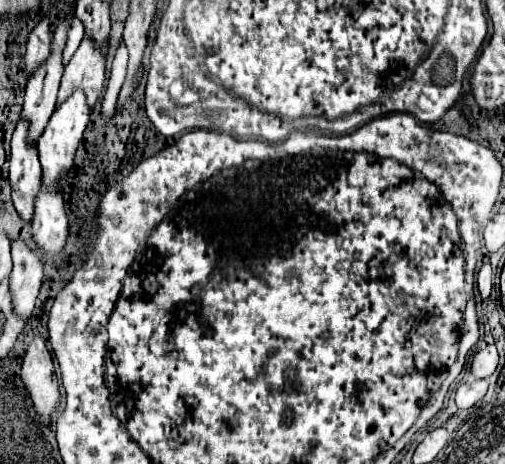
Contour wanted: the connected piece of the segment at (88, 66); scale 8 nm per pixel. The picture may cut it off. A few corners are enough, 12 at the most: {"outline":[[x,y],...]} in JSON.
{"outline":[[86,36],[64,68],[56,104],[84,90],[92,110],[104,90],[104,54]]}

